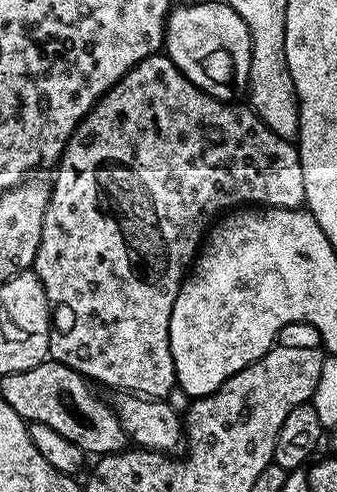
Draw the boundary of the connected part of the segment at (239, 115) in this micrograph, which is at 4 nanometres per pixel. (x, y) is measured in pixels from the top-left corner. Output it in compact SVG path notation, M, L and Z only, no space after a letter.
M154 55L131 67L131 71L127 71L127 75L123 75L123 79L115 83L115 87L107 90L93 104L93 110L69 136L55 168L57 178L51 181L47 211L41 215L43 235L39 239L39 251L33 254L32 268L39 283L43 283L43 291L51 310L49 357L79 371L98 386L110 385L113 391L140 393L143 397L168 398L169 392L177 385L177 372L169 342L171 311L175 307L175 299L187 276L187 270L198 256L207 236L207 230L222 214L234 207L302 208L305 205L305 188L298 146L294 142L279 139L279 135L275 135L275 131L271 131L271 127L267 127L267 123L263 123L263 119L259 119L259 115L248 104L221 101L204 93L202 89L195 87L195 83L191 83L191 79L181 74L179 67L175 67L168 55Z

